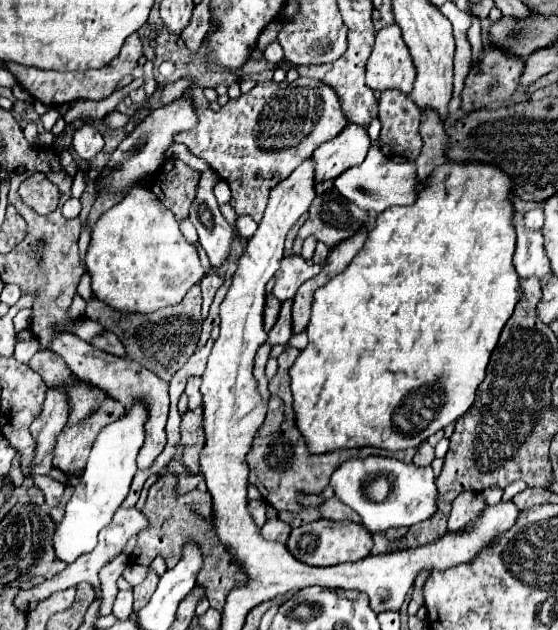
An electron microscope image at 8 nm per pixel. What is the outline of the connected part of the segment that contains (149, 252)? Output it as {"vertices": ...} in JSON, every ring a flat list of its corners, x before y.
{"vertices":[[144,186,130,190,122,202,106,210,96,220,84,264,92,278,92,294,122,314,150,314,152,310,174,306,186,296,192,284,200,282,204,274,208,274,208,270,200,264,196,248,180,234,174,214]]}

